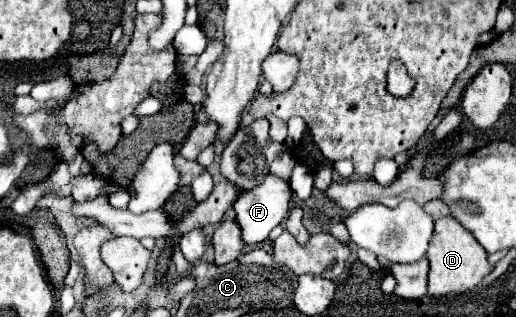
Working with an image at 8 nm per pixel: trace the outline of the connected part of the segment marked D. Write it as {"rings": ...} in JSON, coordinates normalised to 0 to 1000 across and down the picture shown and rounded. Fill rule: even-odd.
{"rings":[[[857,685],[841,703],[841,741],[833,754],[833,779],[826,798],[833,823],[833,868],[829,868],[829,924],[868,931],[868,924],[899,924],[919,912],[957,842],[946,830],[942,785],[922,760],[922,748],[895,716],[880,685]]]}

